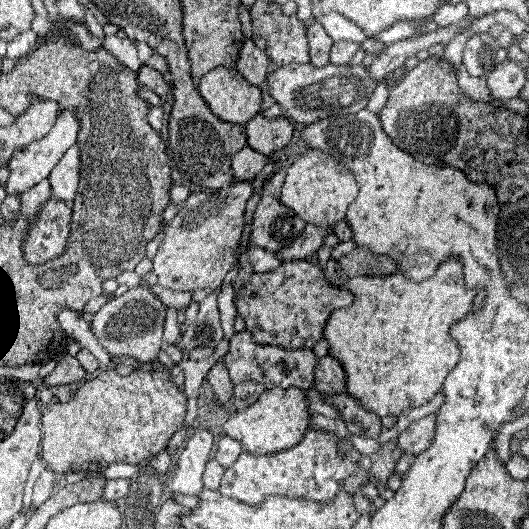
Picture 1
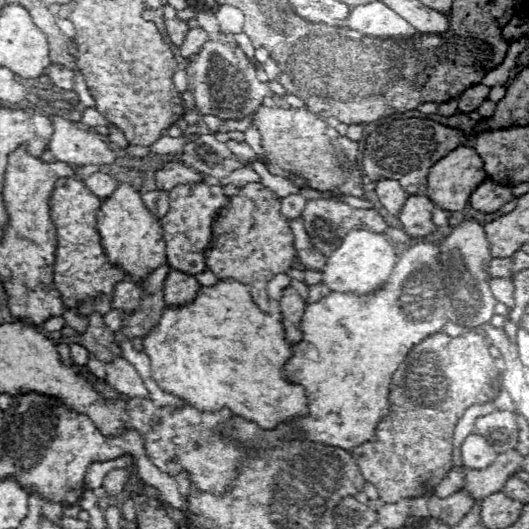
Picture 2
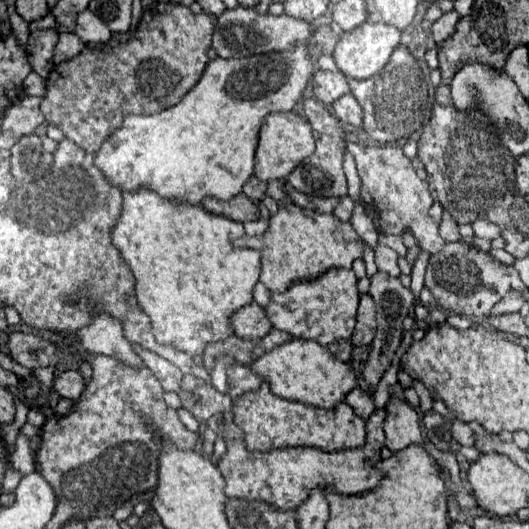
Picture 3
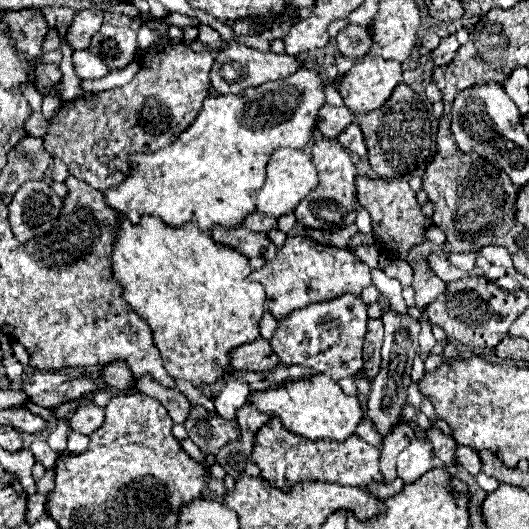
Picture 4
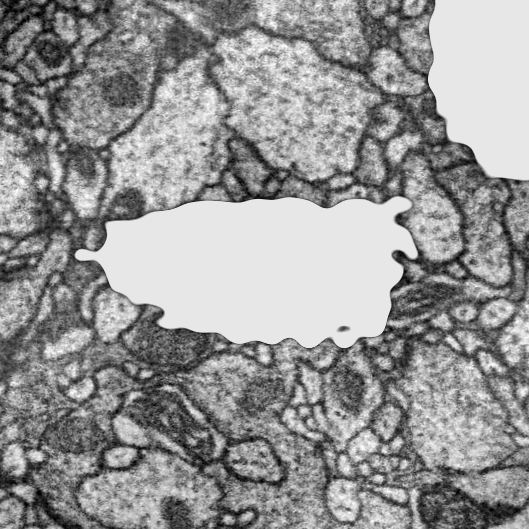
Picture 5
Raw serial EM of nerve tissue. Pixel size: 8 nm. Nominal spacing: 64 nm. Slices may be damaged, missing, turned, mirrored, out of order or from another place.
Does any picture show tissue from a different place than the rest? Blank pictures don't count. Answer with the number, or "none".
none

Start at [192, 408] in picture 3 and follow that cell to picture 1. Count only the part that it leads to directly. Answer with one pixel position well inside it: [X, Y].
[382, 464]

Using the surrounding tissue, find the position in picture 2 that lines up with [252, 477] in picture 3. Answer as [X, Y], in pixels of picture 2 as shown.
[26, 295]

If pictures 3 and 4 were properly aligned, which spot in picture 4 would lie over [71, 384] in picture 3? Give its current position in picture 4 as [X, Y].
[84, 424]

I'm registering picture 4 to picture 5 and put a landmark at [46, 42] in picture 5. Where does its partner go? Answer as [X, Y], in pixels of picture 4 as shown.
[95, 45]

